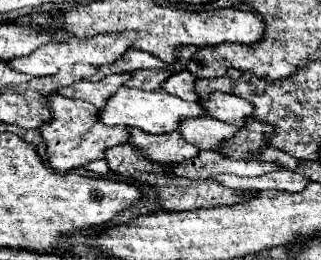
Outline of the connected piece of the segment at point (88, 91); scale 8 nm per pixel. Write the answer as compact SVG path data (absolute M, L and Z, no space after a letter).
M108 75L96 83L92 83L92 81L72 83L68 87L58 89L56 93L60 93L62 97L88 101L100 109L100 107L104 107L104 101L108 101L108 97L112 97L112 93L116 93L116 89L120 89L126 83L126 79L128 79L128 75Z

